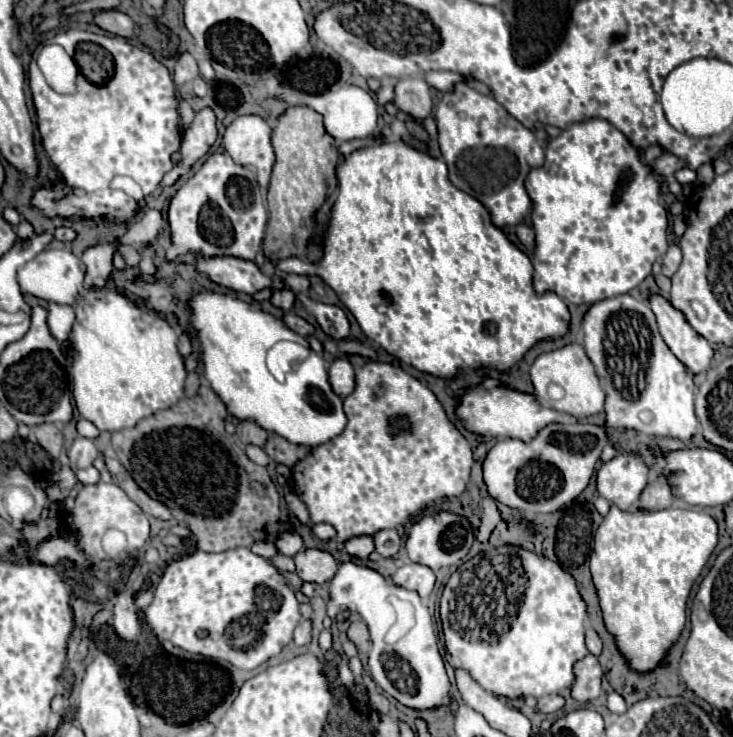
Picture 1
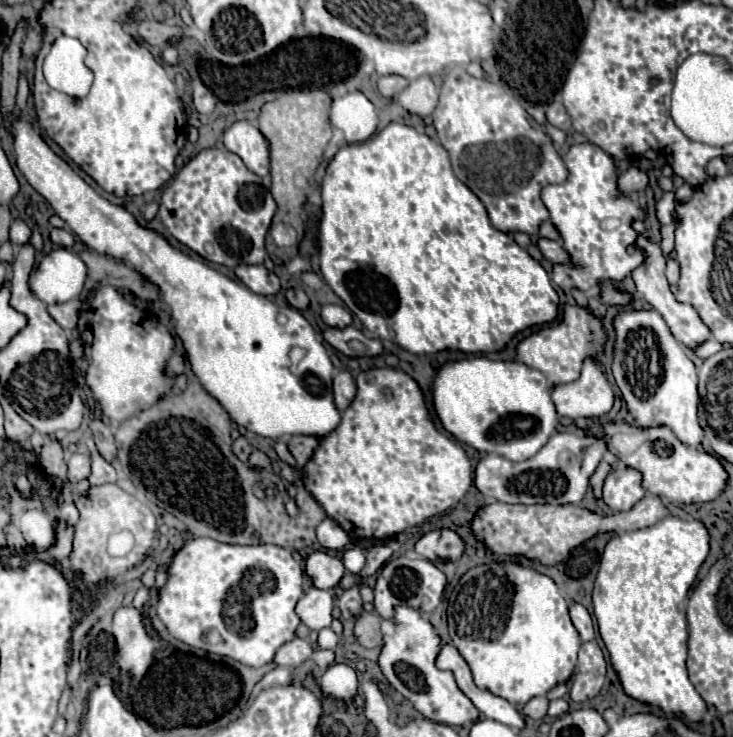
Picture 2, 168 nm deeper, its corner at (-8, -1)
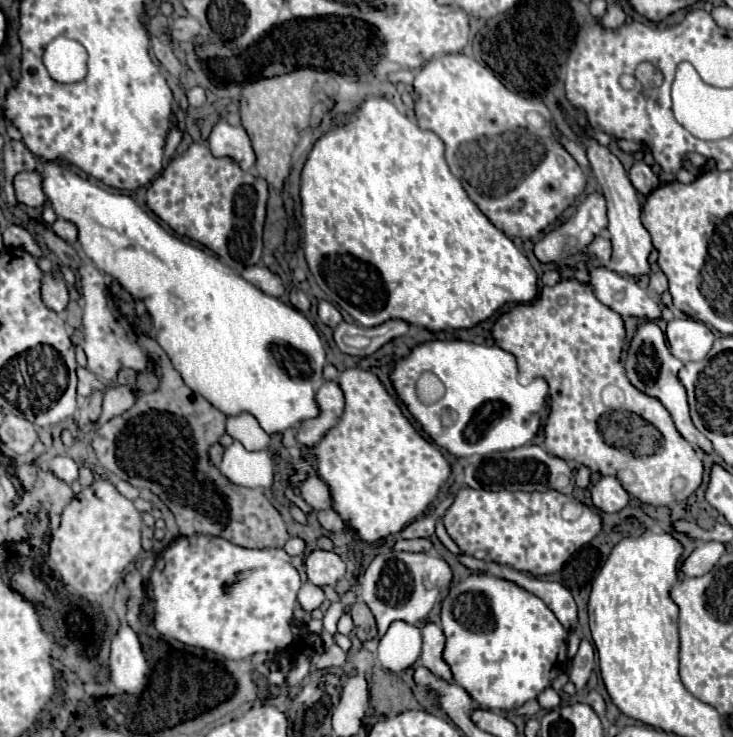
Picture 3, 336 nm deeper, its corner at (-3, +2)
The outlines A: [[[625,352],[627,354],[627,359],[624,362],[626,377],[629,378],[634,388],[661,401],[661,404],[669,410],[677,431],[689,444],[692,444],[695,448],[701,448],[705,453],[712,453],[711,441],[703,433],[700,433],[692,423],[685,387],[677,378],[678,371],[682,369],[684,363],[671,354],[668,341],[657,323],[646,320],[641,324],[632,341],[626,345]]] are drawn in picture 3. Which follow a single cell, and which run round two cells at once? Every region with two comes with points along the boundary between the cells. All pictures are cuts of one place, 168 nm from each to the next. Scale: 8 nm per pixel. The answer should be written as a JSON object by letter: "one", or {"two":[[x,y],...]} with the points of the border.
{"A":"one"}

